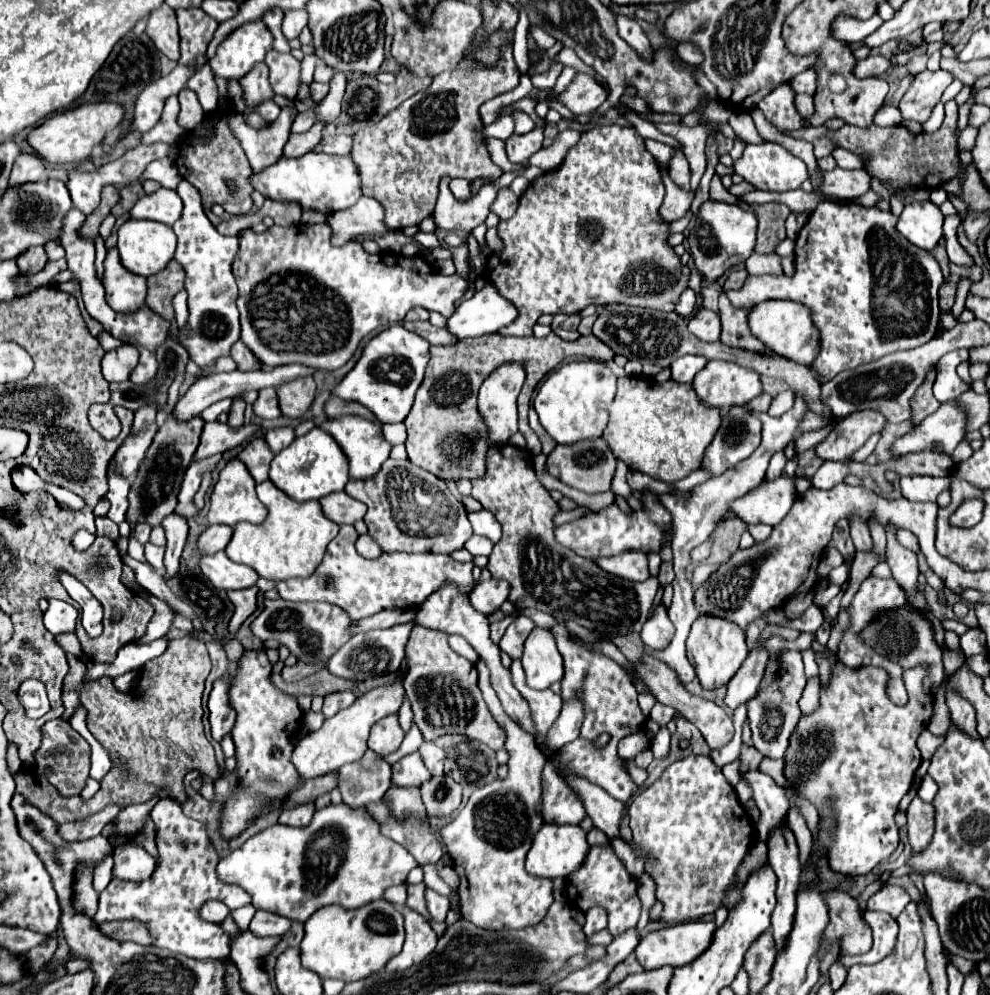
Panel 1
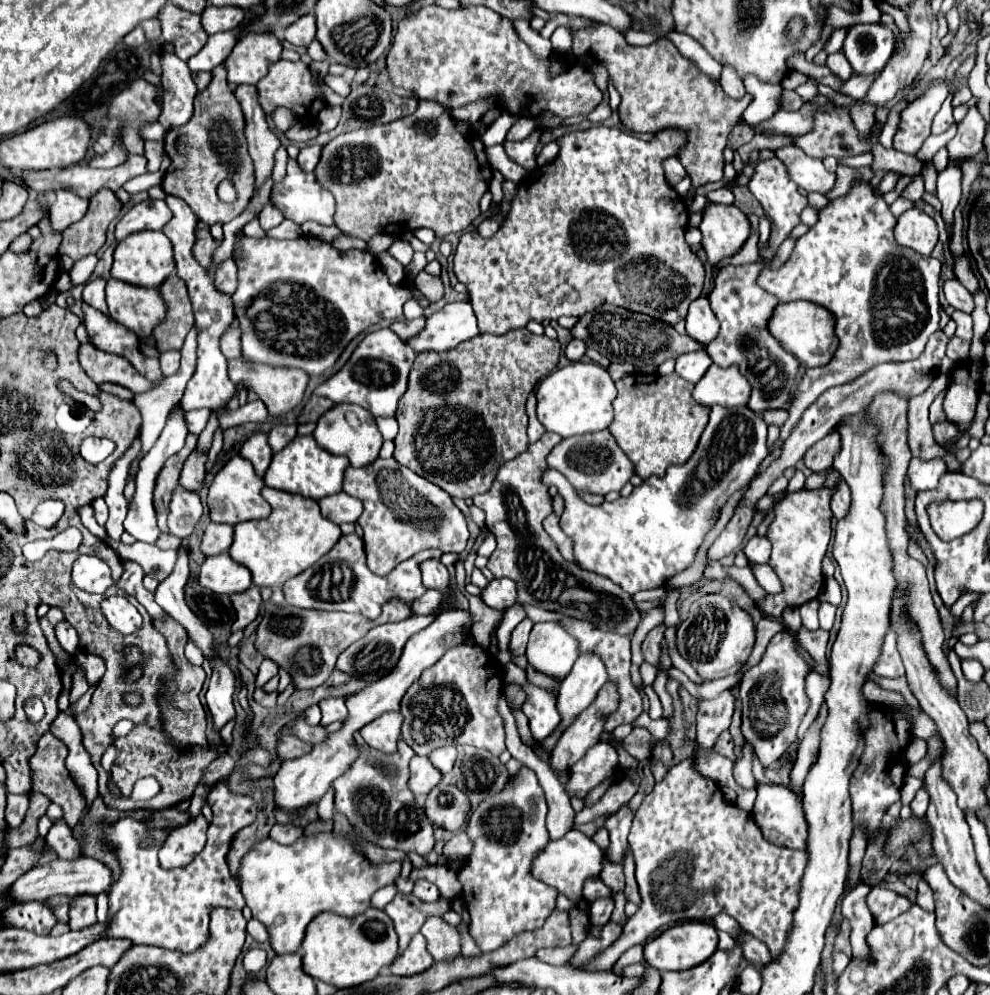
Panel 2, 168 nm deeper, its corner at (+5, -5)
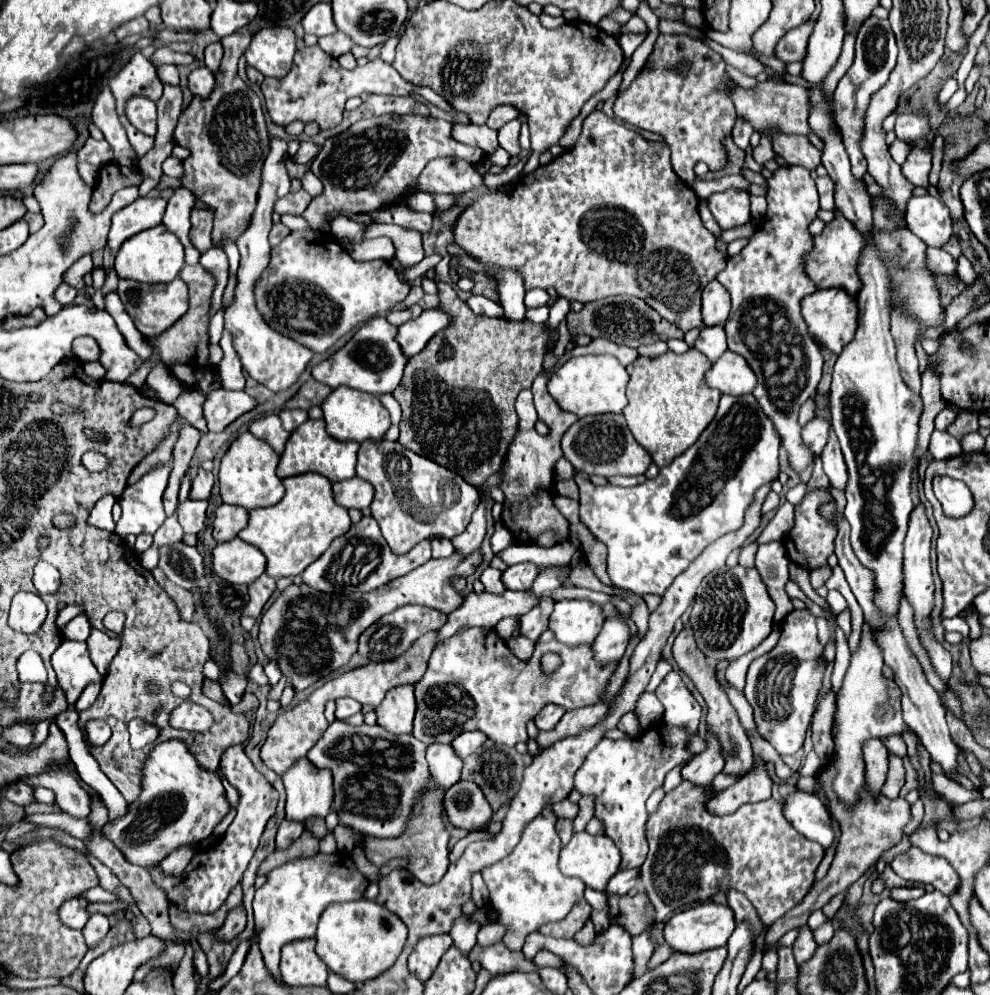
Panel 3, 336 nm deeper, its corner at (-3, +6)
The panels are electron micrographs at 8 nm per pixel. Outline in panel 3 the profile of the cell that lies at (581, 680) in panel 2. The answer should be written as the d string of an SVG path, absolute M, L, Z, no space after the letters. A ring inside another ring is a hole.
M619 614L607 618L599 636L593 642L593 652L601 664L605 662L619 662L625 654L631 630L627 626L627 616Z

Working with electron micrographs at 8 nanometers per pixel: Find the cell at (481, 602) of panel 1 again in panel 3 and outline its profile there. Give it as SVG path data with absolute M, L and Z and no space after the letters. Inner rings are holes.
M523 562L523 564L515 564L509 566L503 572L503 584L507 590L531 590L533 580L537 578L539 568L533 562Z

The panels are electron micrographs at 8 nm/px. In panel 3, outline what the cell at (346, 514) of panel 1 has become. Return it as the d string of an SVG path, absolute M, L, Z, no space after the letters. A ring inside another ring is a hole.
M349 478L333 484L335 502L343 508L357 508L363 510L373 500L373 486L363 478Z

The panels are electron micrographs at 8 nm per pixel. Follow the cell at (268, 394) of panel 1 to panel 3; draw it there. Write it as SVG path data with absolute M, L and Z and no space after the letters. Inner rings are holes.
M225 388L211 390L205 396L205 404L203 404L203 416L207 420L209 432L225 430L241 414L253 410L255 404L257 402L245 392L233 392Z

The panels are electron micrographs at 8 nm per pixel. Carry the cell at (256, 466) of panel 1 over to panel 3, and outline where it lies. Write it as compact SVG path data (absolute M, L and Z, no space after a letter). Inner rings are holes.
M267 414L259 420L255 420L251 426L249 426L249 432L255 434L257 438L261 440L267 440L267 444L277 452L277 454L283 454L283 448L285 448L285 442L289 438L289 432L283 430L281 426L281 420L277 414Z

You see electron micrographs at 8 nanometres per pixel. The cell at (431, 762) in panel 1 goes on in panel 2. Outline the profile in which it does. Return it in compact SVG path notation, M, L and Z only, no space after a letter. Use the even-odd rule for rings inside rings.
M441 747L429 755L429 761L441 771L441 775L447 775L453 769L455 757L457 757L455 747Z

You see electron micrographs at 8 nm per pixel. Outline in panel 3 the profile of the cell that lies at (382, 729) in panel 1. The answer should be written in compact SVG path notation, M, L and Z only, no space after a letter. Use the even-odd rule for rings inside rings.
M395 686L377 708L377 724L393 734L409 734L415 716L413 686Z

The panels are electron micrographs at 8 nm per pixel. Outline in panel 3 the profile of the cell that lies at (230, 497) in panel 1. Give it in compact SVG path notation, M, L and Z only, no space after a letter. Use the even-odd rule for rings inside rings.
M243 432L225 452L221 460L221 470L219 470L219 488L221 488L221 498L225 504L237 504L247 510L259 508L259 506L273 506L277 504L283 494L283 482L275 474L277 470L279 456L275 450L265 442L255 438L251 432Z

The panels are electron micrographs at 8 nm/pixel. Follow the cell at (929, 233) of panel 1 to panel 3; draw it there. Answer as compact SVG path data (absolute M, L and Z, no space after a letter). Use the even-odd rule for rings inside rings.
M913 196L907 202L907 228L927 246L941 248L953 236L951 212L935 196Z

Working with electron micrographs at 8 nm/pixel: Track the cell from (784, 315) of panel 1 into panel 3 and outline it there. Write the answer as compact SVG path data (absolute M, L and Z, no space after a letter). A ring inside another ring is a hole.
M827 288L813 292L801 302L801 314L805 316L805 322L809 324L809 332L817 340L817 344L833 350L835 354L841 354L843 346L849 344L857 332L857 316L859 316L857 298L853 298L841 288Z

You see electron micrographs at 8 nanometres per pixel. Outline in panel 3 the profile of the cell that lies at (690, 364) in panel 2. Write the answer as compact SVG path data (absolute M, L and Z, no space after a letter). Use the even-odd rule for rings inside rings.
M705 326L705 328L701 328L701 334L695 342L695 348L699 352L703 352L711 362L715 362L727 350L723 326Z

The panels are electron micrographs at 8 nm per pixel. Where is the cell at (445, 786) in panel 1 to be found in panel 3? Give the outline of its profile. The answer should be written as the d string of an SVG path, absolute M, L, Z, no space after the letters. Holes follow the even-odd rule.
M459 780L447 790L445 812L451 826L469 832L485 832L493 818L493 810L485 796L481 796L481 788L465 780Z

